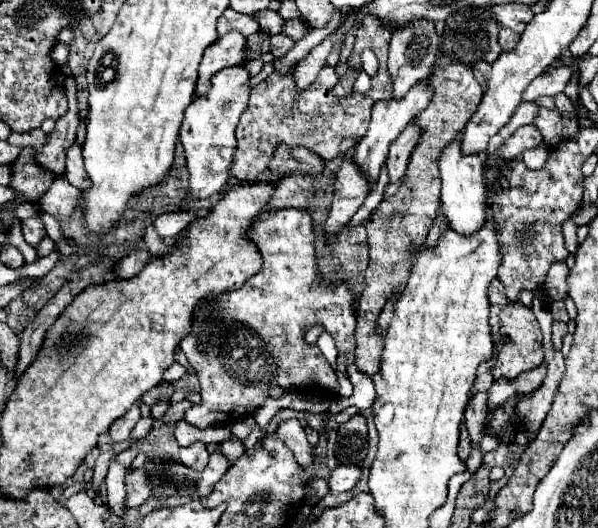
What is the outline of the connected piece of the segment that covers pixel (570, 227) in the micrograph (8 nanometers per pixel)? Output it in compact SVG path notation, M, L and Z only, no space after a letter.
M568 218L568 220L562 224L562 232L564 232L564 242L566 242L568 252L574 254L574 252L576 252L576 246L578 246L578 242L576 242L576 224Z

